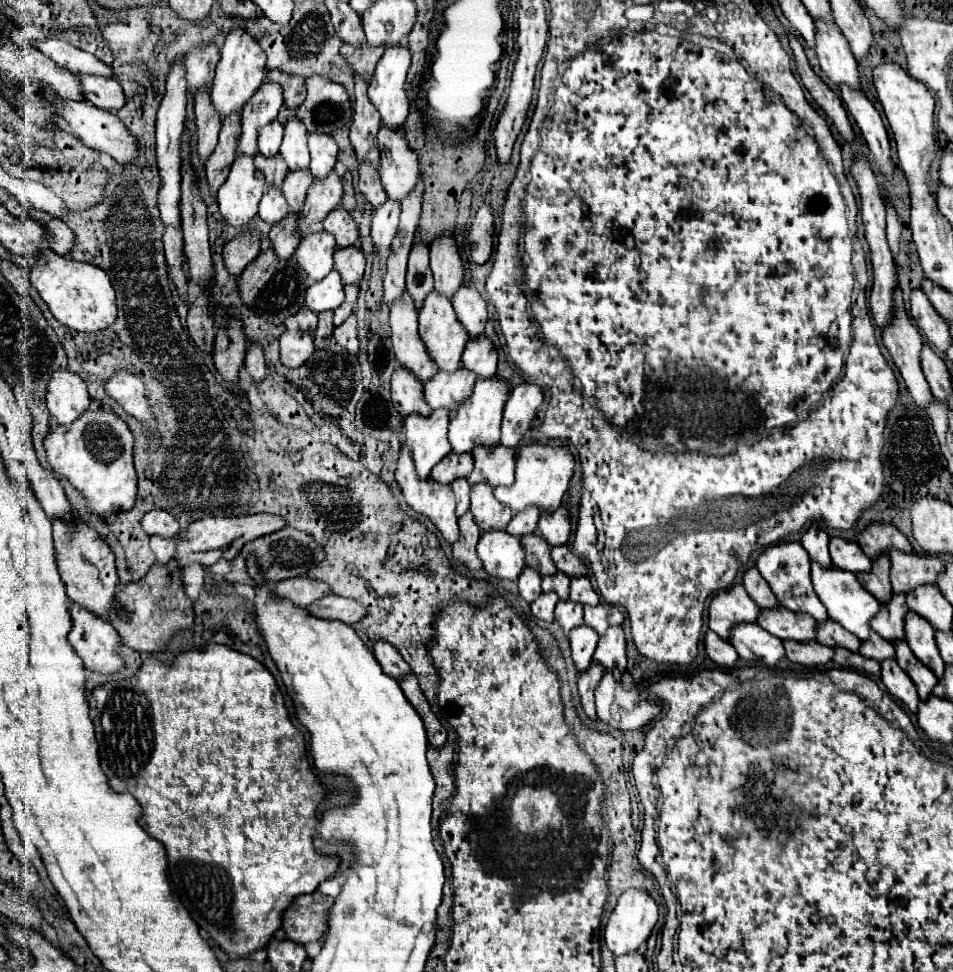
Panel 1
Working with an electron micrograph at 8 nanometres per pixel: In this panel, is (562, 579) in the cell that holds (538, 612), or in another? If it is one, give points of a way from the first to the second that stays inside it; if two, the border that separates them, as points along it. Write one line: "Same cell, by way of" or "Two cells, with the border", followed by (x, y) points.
Two cells, with the border (542, 591), (548, 592), (554, 590), (560, 599)

